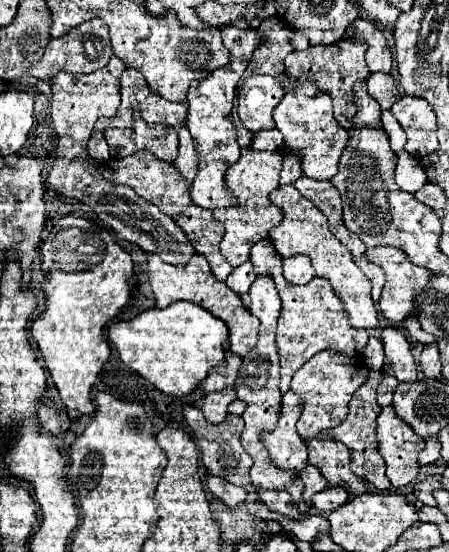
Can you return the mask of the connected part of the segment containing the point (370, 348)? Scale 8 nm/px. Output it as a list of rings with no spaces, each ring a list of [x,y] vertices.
[[[377,336],[369,338],[367,348],[363,350],[363,362],[371,370],[381,370],[383,368],[383,348],[381,348],[381,340]]]

